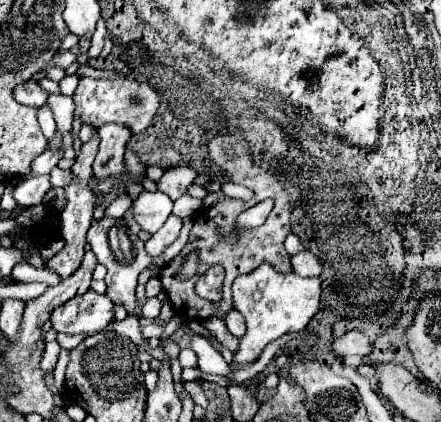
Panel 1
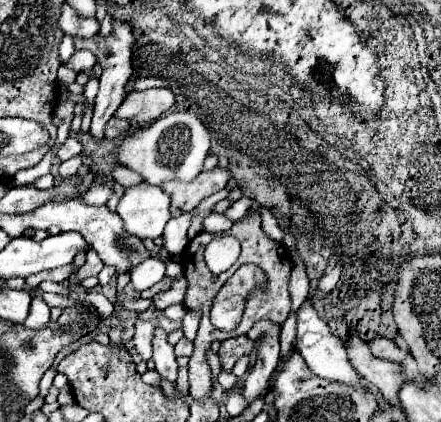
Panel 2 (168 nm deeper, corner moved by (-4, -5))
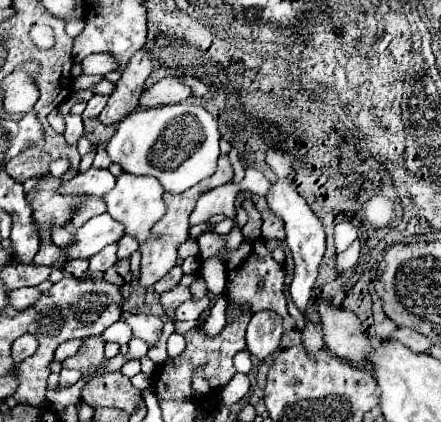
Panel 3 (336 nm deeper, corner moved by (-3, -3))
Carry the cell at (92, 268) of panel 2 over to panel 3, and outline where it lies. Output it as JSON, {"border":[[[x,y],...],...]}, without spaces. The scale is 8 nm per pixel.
{"border":[[[110,244],[110,246],[102,248],[98,254],[90,256],[90,270],[94,270],[94,272],[108,270],[118,260],[116,258],[116,250],[118,250],[118,246],[116,244]]]}

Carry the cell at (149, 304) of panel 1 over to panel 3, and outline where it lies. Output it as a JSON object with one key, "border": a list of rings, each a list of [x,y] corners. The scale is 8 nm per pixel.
{"border":[[[206,296],[204,298],[192,298],[192,300],[178,306],[176,318],[178,320],[198,320],[198,316],[202,314],[204,308],[208,308],[208,304],[210,304],[210,298],[206,298]]]}

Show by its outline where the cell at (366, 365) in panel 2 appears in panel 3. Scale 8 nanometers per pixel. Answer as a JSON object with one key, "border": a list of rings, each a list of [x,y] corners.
{"border":[[[326,300],[316,304],[316,312],[320,314],[326,348],[352,364],[364,364],[372,344],[360,330],[356,314],[346,308],[336,308]]]}

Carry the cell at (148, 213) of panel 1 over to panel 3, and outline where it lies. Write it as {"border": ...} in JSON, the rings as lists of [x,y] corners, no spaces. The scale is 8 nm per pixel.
{"border":[[[122,172],[116,178],[116,186],[104,196],[104,202],[108,206],[108,214],[122,222],[126,226],[126,234],[134,236],[140,244],[146,242],[150,238],[150,228],[162,218],[162,214],[166,212],[164,200],[162,200],[162,186],[158,184],[158,180],[154,180],[152,176],[134,176],[128,172]]]}

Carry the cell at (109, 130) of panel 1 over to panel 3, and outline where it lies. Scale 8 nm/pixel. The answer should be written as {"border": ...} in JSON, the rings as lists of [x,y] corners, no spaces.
{"border":[[[140,48],[128,60],[128,64],[122,72],[122,78],[116,82],[116,90],[108,98],[108,104],[100,114],[102,124],[116,124],[128,112],[136,110],[138,98],[144,92],[144,86],[146,86],[150,72],[152,72],[152,62],[148,58],[148,52],[144,48]]]}

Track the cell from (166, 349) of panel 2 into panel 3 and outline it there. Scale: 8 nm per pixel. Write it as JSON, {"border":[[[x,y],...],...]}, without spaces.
{"border":[[[130,314],[126,318],[126,324],[134,330],[134,338],[140,338],[148,342],[150,346],[158,342],[160,332],[162,332],[162,320],[150,314]]]}

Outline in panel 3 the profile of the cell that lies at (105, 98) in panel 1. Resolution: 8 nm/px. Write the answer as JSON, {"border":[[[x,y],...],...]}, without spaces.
{"border":[[[168,76],[158,80],[152,88],[146,88],[140,96],[142,108],[154,108],[154,106],[166,106],[166,104],[178,104],[192,96],[192,90],[188,84],[184,84],[178,76]]]}

